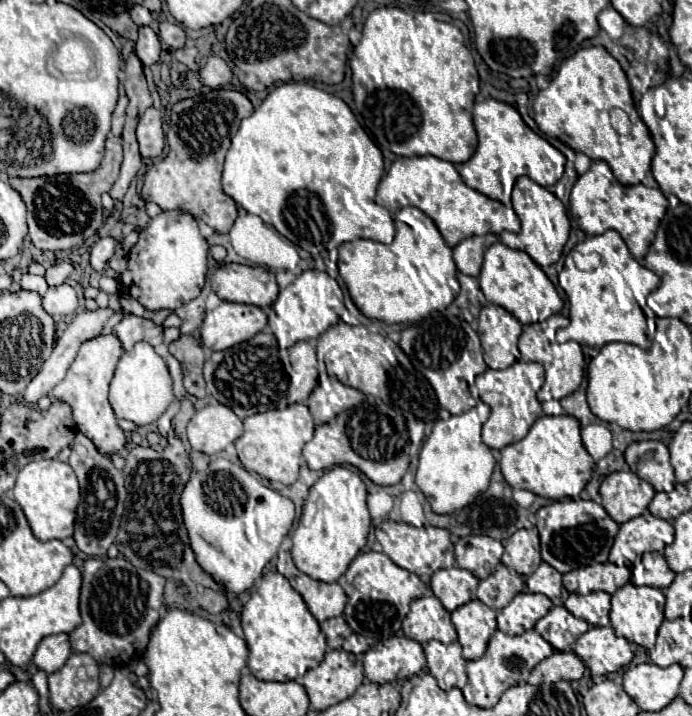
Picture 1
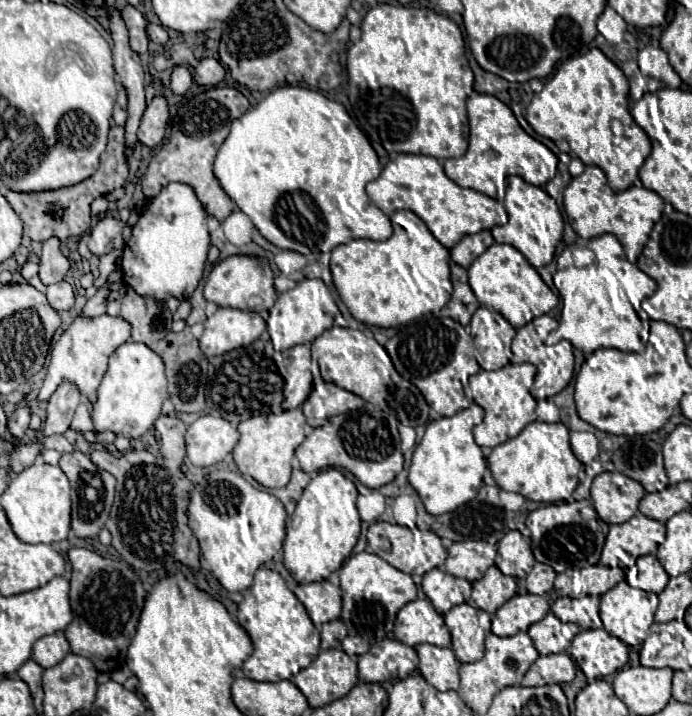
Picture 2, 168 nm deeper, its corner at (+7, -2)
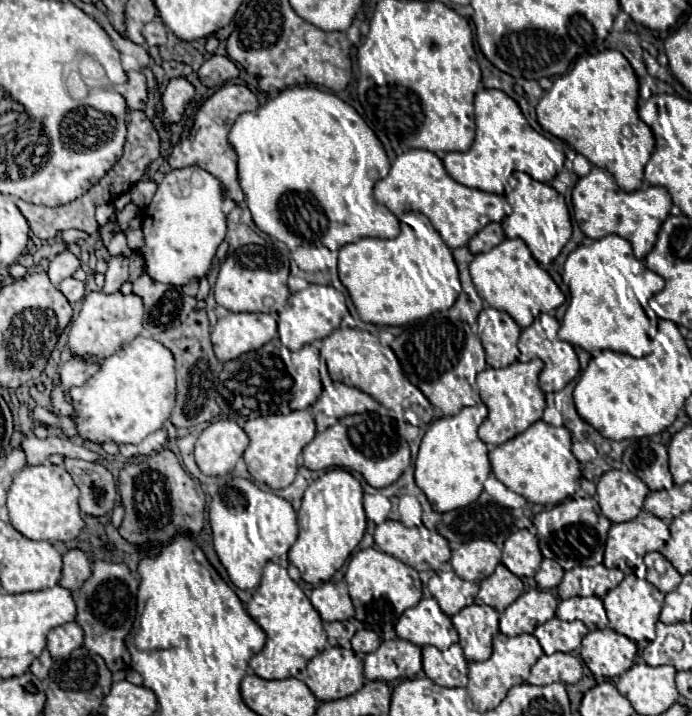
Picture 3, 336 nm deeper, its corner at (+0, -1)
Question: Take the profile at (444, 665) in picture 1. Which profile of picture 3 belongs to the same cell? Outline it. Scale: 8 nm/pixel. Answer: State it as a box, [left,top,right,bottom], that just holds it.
[422,644,468,686]

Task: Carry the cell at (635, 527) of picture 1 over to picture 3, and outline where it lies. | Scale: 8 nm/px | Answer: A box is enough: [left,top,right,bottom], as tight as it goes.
[602,510,670,574]

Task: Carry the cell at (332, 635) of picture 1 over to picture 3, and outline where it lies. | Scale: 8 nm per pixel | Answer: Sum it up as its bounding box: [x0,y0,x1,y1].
[326,620,358,648]

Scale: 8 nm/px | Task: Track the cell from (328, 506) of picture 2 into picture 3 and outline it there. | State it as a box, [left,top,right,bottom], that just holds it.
[288,468,366,586]

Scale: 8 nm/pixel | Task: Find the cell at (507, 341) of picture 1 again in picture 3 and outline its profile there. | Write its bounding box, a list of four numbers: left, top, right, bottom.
[478,308,520,368]

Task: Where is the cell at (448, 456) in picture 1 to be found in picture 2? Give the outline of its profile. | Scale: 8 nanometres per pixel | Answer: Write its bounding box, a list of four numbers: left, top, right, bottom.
[409,403,487,515]

